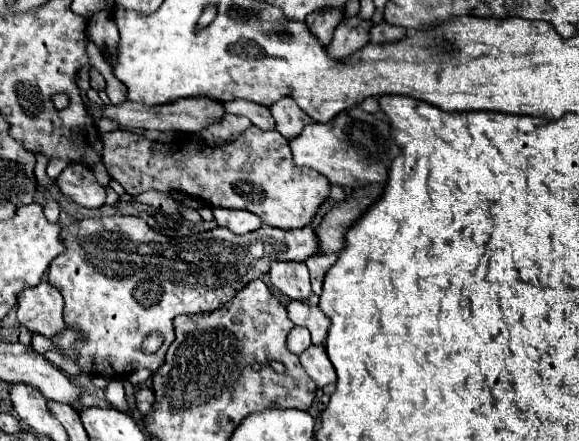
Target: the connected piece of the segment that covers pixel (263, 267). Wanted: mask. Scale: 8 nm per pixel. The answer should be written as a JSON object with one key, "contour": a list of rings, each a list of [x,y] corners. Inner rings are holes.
{"contour":[[[109,216],[109,218],[83,218],[83,220],[77,220],[69,226],[65,226],[61,230],[61,242],[65,242],[65,252],[59,254],[51,264],[49,264],[49,282],[61,292],[63,300],[65,300],[65,310],[63,310],[63,320],[67,324],[67,328],[63,330],[61,338],[53,338],[55,344],[59,344],[61,348],[75,348],[79,352],[79,358],[75,358],[75,362],[83,368],[83,374],[99,374],[99,376],[107,376],[107,378],[125,378],[129,376],[131,372],[139,370],[139,368],[147,368],[151,372],[155,372],[163,362],[165,362],[165,352],[169,348],[169,344],[175,340],[175,332],[173,332],[173,318],[177,314],[203,314],[203,312],[213,312],[221,306],[225,306],[229,300],[235,298],[235,294],[247,286],[251,280],[267,274],[271,262],[275,260],[297,260],[297,262],[305,262],[309,256],[317,254],[319,252],[319,242],[317,242],[317,236],[315,236],[315,230],[311,226],[305,226],[305,228],[299,228],[299,230],[279,230],[279,228],[269,228],[269,226],[263,226],[261,230],[253,230],[249,234],[233,234],[231,230],[225,230],[225,228],[213,228],[213,230],[207,230],[207,232],[201,232],[201,234],[193,234],[193,236],[187,236],[187,238],[169,238],[169,236],[163,236],[163,234],[157,234],[155,230],[151,230],[145,220],[137,218],[137,216]],[[151,332],[161,332],[163,334],[163,346],[155,352],[155,354],[143,354],[141,352],[141,342],[151,334]]]}

